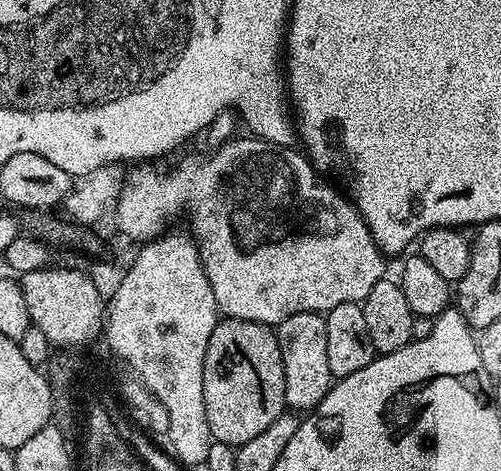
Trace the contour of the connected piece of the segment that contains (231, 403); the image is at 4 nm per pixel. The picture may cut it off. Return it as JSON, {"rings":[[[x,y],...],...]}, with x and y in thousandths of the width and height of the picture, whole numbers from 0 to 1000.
{"rings":[[[445,673],[435,682],[417,711],[417,737],[409,737],[405,837],[409,890],[417,890],[427,934],[475,949],[521,924],[573,868],[569,783],[551,701],[489,677]]]}

